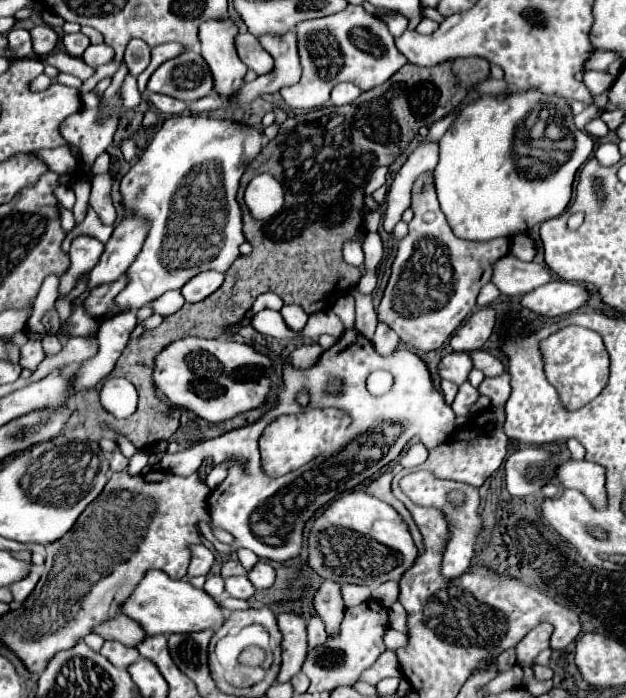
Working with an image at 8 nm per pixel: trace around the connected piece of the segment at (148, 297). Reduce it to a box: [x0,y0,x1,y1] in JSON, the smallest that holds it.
[117,115,263,309]

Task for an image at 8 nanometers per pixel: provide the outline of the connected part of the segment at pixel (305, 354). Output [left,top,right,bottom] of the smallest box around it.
[289,343,323,369]

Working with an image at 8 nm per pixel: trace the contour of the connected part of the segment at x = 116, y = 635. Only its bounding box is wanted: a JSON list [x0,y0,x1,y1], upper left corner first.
[95,615,147,647]

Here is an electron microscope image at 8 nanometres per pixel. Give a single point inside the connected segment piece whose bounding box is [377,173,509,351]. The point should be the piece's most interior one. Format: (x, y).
(428, 295)

